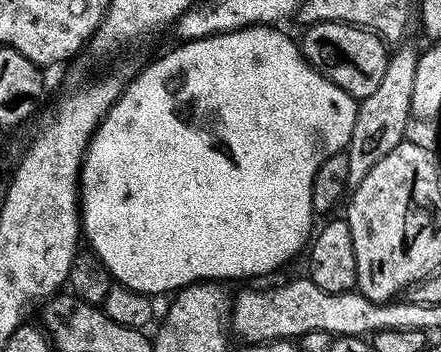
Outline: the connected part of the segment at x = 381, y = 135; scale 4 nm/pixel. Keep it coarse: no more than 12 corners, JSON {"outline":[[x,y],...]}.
{"outline":[[420,50],[388,59],[357,105],[346,185],[352,190],[404,142]]}

